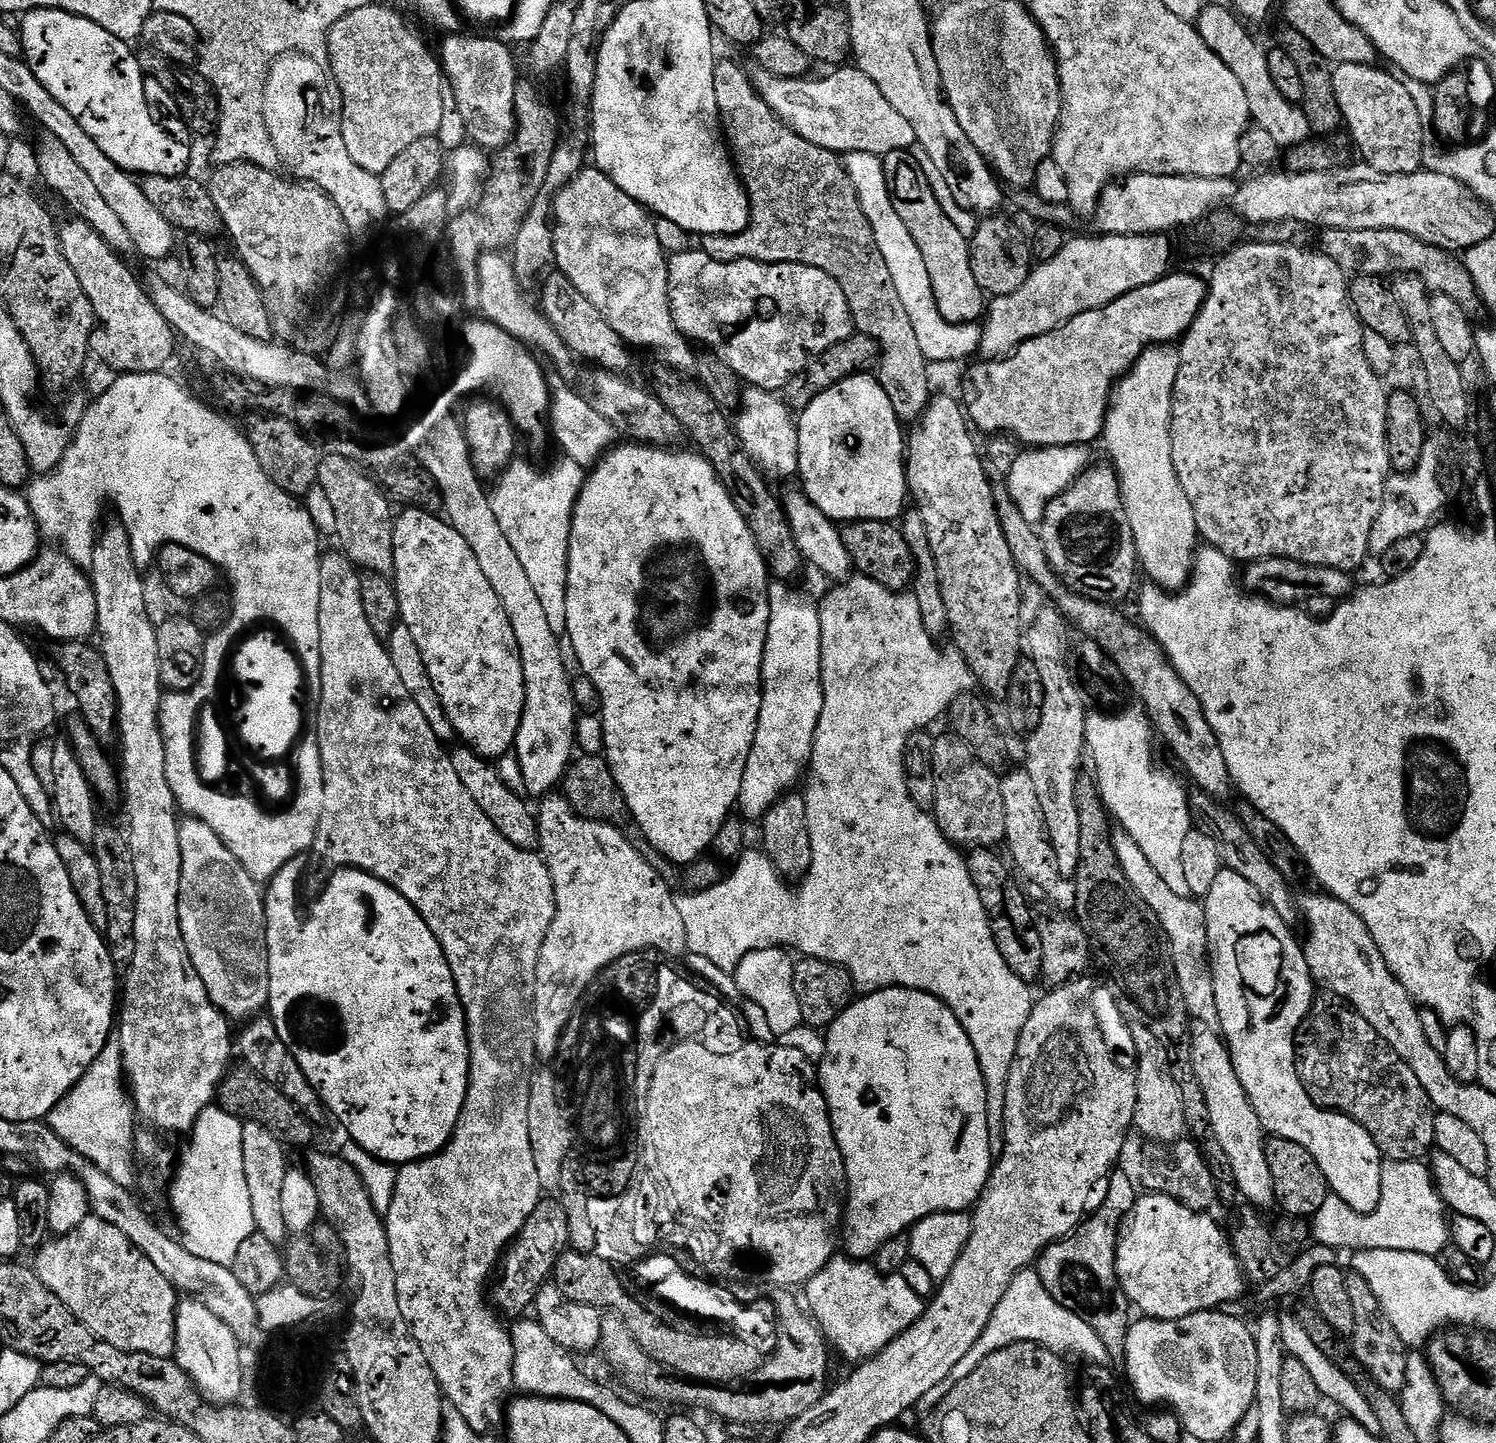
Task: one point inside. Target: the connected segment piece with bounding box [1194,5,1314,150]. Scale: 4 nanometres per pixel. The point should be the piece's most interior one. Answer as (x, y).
(1218, 26)

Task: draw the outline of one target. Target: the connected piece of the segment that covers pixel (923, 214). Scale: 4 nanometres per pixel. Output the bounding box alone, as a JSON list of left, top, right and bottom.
[883,151,986,326]

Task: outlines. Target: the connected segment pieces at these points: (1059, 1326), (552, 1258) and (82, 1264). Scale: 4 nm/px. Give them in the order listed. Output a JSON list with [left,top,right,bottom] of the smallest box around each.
[[918,1270,1109,1417],[495,1199,571,1318],[34,1215,178,1357]]

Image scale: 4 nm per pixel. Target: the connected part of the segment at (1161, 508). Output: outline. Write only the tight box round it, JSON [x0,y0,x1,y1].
[1102,350,1198,594]

